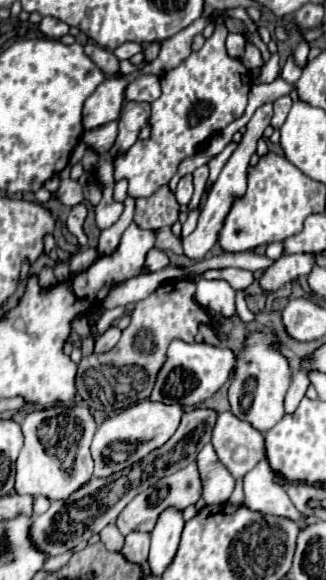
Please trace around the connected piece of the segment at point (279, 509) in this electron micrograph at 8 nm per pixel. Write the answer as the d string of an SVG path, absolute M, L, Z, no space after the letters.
M266 460L258 462L254 470L250 470L244 476L244 506L250 510L258 510L262 514L272 516L284 516L288 520L294 520L302 524L300 528L306 528L304 514L300 514L290 498L286 498L286 490L282 484L276 482L274 472L270 472L270 466Z

